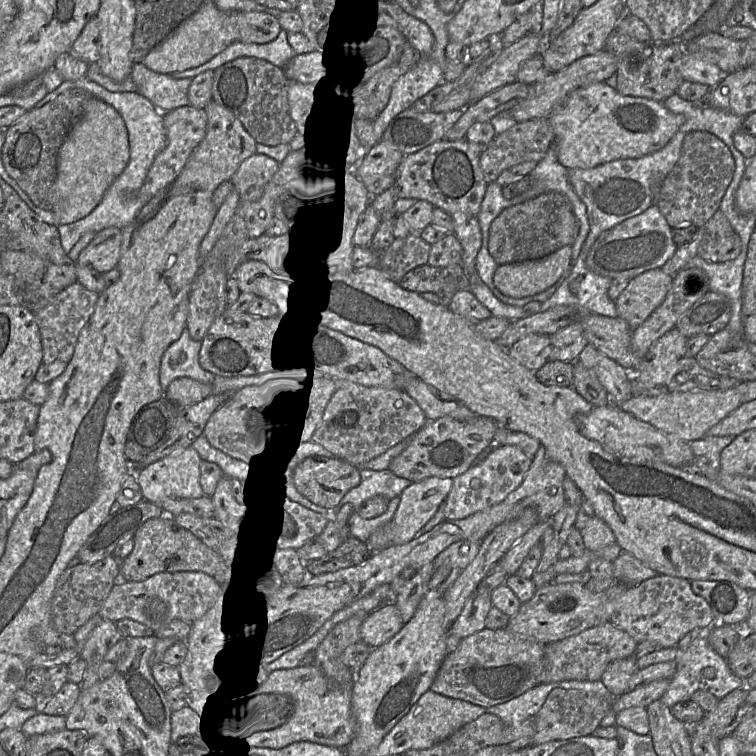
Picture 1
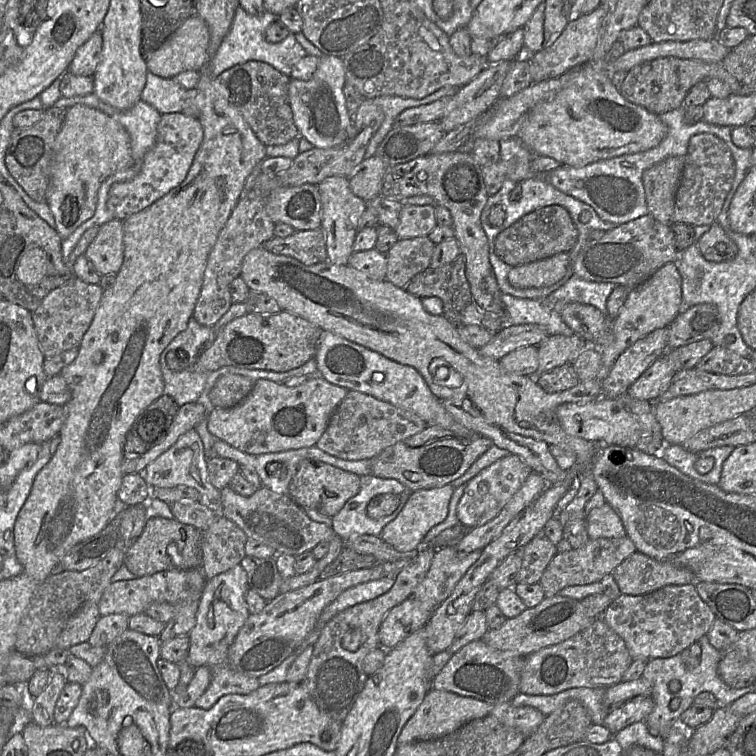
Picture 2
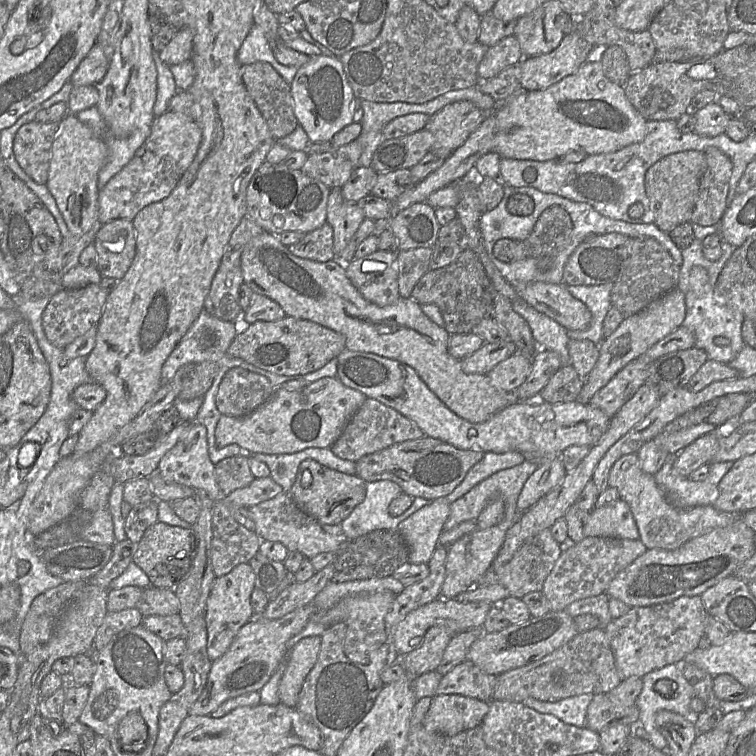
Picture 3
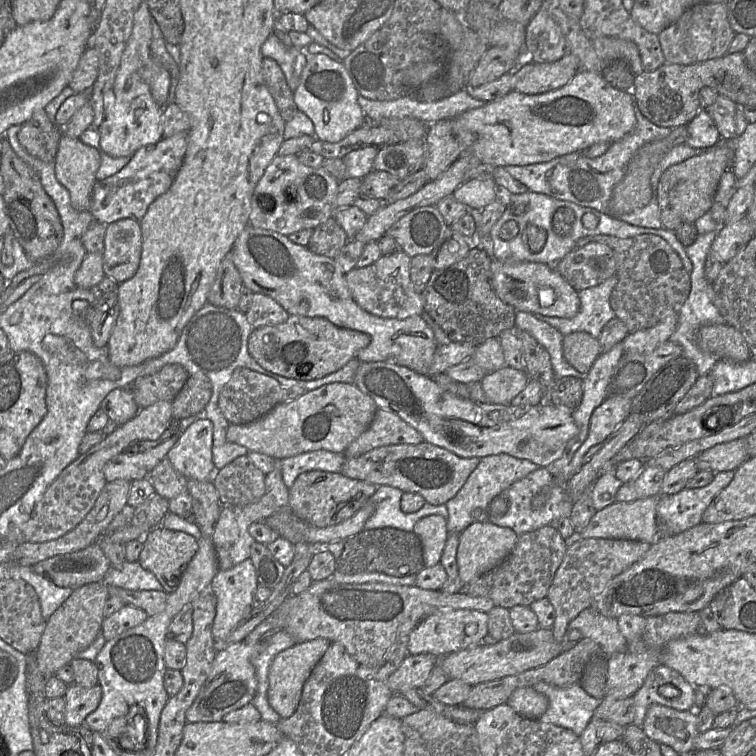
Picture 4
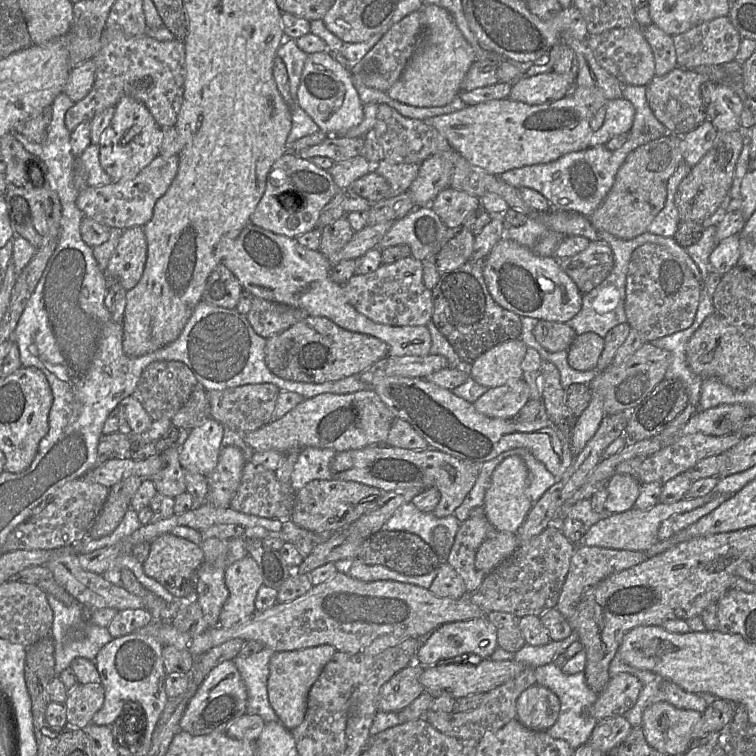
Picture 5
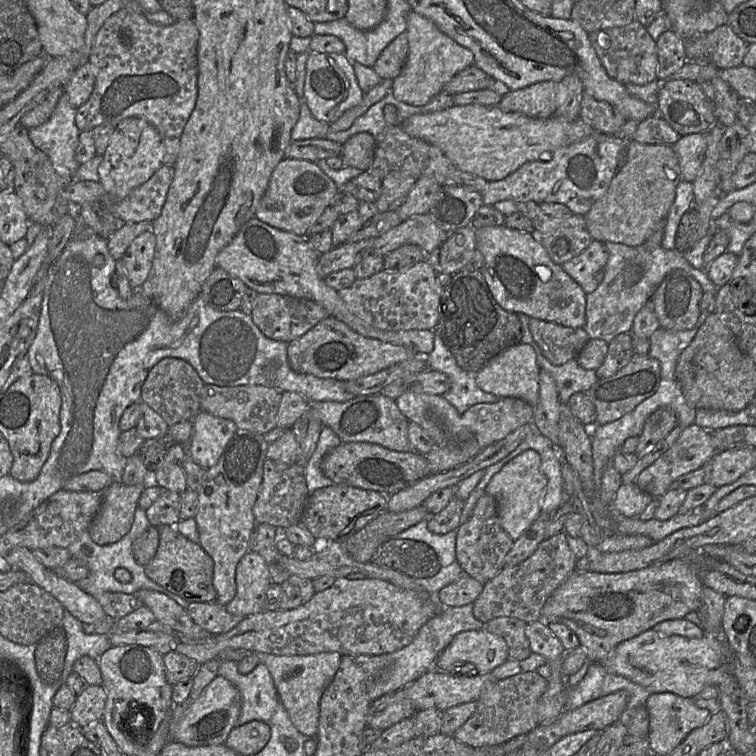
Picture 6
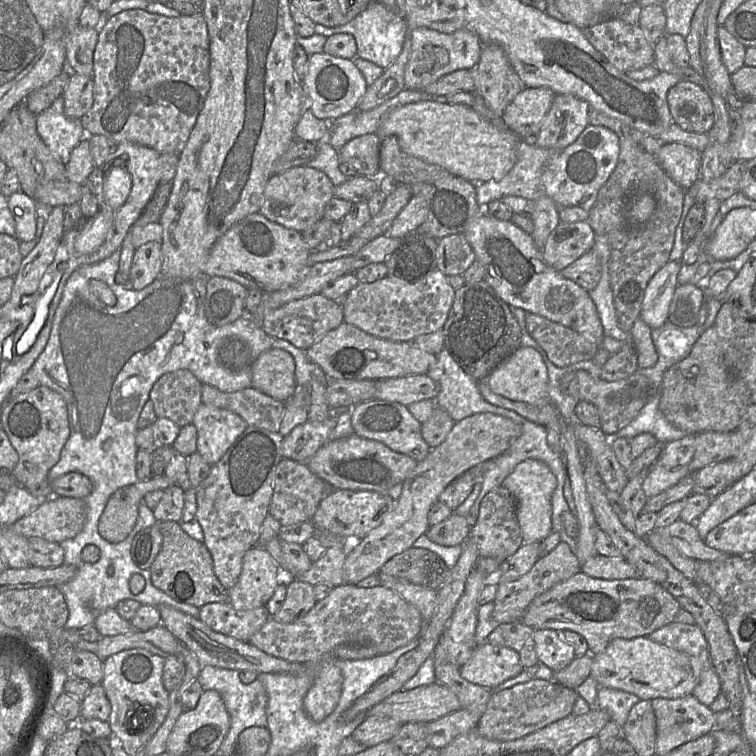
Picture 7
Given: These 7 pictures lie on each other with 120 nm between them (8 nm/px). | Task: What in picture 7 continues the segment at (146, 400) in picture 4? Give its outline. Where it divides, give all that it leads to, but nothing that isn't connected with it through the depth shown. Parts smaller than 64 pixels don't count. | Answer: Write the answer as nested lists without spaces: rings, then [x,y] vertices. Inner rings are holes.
[[[188,370],[162,375],[153,385],[149,400],[157,417],[167,418],[183,427],[192,423],[202,404],[202,383]]]

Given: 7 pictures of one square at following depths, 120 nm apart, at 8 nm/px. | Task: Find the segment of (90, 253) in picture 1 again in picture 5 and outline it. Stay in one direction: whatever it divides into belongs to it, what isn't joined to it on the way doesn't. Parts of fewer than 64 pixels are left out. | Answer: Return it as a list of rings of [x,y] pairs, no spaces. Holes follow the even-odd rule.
[[[135,226],[123,230],[108,261],[106,275],[116,280],[125,290],[132,289],[143,275],[147,250],[143,227]]]

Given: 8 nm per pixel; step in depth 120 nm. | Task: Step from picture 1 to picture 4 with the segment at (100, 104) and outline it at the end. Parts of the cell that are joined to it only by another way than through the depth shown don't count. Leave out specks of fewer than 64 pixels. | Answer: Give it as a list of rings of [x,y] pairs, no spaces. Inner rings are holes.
[[[61,133],[54,163],[56,178],[69,192],[72,206],[78,211],[89,210],[93,188],[97,182],[96,172],[101,164],[100,149],[84,144],[79,138]]]

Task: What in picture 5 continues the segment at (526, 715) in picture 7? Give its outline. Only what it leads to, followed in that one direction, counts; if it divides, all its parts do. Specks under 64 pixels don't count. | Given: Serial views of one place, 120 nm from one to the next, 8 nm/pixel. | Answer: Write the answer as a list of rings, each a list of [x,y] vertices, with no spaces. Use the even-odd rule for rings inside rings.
[[[526,668],[518,675],[484,694],[480,705],[469,712],[437,712],[428,710],[422,719],[428,721],[437,730],[445,735],[452,736],[461,741],[478,742],[487,732],[497,730],[516,719],[516,703],[521,693],[527,688],[536,685],[534,668]]]

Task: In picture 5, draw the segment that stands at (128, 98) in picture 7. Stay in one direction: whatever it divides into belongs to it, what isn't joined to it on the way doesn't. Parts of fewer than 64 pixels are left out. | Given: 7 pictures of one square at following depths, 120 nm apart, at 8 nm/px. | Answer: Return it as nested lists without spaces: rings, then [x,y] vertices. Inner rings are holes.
[[[147,35],[114,38],[102,46],[92,58],[96,65],[95,81],[90,92],[75,102],[65,114],[65,125],[73,131],[80,123],[109,107],[115,107],[122,97],[142,102],[162,127],[176,126],[183,102],[185,79],[184,41],[173,39],[161,42]]]

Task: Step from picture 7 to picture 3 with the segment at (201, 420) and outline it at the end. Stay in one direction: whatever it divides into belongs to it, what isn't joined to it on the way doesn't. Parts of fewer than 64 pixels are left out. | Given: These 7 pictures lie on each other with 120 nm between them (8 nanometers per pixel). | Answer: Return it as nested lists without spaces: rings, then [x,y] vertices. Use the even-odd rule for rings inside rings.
[[[196,421],[192,422],[189,431],[164,455],[159,462],[157,472],[166,481],[192,487],[215,502],[225,497],[215,478],[215,465],[209,458],[207,429]]]

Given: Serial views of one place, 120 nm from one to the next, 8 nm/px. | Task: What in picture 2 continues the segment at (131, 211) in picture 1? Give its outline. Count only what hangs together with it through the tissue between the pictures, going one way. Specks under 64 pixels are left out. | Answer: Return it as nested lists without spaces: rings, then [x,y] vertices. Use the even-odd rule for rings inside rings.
[[[93,92],[85,96],[74,96],[70,98],[61,97],[54,104],[56,107],[65,107],[70,108],[75,104],[83,104],[95,109],[98,109],[105,114],[111,116],[112,118],[119,121],[127,130],[130,136],[130,146],[131,146],[131,163],[125,169],[122,169],[111,176],[109,176],[99,187],[98,190],[98,201],[94,215],[83,224],[81,224],[72,234],[70,234],[66,239],[62,239],[61,248],[62,255],[64,260],[69,256],[72,252],[75,245],[78,243],[79,239],[83,235],[86,230],[91,227],[97,226],[100,227],[106,222],[114,219],[113,214],[107,207],[107,198],[110,187],[117,182],[124,182],[134,178],[140,171],[142,167],[142,163],[146,153],[153,147],[157,137],[157,126],[161,119],[161,113],[159,113],[153,106],[144,102],[143,100],[139,100],[133,107],[127,110],[119,110],[114,108],[113,106],[103,102],[99,99],[99,97]]]

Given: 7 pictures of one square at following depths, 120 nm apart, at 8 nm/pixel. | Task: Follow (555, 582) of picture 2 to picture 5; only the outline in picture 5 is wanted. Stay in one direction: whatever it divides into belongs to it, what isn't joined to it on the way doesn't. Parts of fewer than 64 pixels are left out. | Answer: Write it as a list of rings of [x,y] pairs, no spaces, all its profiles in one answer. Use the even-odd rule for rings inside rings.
[[[584,543],[576,545],[556,608],[569,622],[569,619],[574,614],[583,594],[589,588],[593,587],[609,575],[635,566],[645,559],[646,554],[644,551],[587,546]]]

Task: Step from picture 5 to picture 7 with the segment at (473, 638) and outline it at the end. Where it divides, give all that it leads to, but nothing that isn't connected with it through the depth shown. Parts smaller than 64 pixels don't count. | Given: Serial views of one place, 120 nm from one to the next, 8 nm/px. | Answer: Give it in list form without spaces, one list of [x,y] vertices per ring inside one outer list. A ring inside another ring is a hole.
[[[485,641],[478,644],[469,661],[459,668],[460,675],[466,681],[493,691],[504,681],[513,678],[523,671],[518,654],[511,648],[492,645]]]

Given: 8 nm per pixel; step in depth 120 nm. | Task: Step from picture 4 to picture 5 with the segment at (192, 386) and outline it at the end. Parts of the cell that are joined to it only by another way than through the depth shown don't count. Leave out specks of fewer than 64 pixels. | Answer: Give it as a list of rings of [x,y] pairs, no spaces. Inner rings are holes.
[[[197,386],[188,401],[172,417],[172,426],[177,429],[192,429],[211,418],[210,403],[205,391]]]

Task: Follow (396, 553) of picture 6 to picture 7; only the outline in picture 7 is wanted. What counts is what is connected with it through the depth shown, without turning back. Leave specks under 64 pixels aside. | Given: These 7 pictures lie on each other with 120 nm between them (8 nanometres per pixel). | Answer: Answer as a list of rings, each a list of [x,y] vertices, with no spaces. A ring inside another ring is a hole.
[[[414,546],[393,556],[380,569],[385,575],[435,591],[444,583],[448,571],[444,561],[434,552]]]

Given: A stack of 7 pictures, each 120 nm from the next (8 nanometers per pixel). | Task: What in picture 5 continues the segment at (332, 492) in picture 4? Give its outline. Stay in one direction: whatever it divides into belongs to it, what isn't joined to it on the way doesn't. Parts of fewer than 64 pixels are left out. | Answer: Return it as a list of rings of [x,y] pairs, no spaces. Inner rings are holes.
[[[312,480],[296,492],[290,519],[299,527],[318,535],[333,534],[362,516],[381,493],[376,487],[354,481]]]

